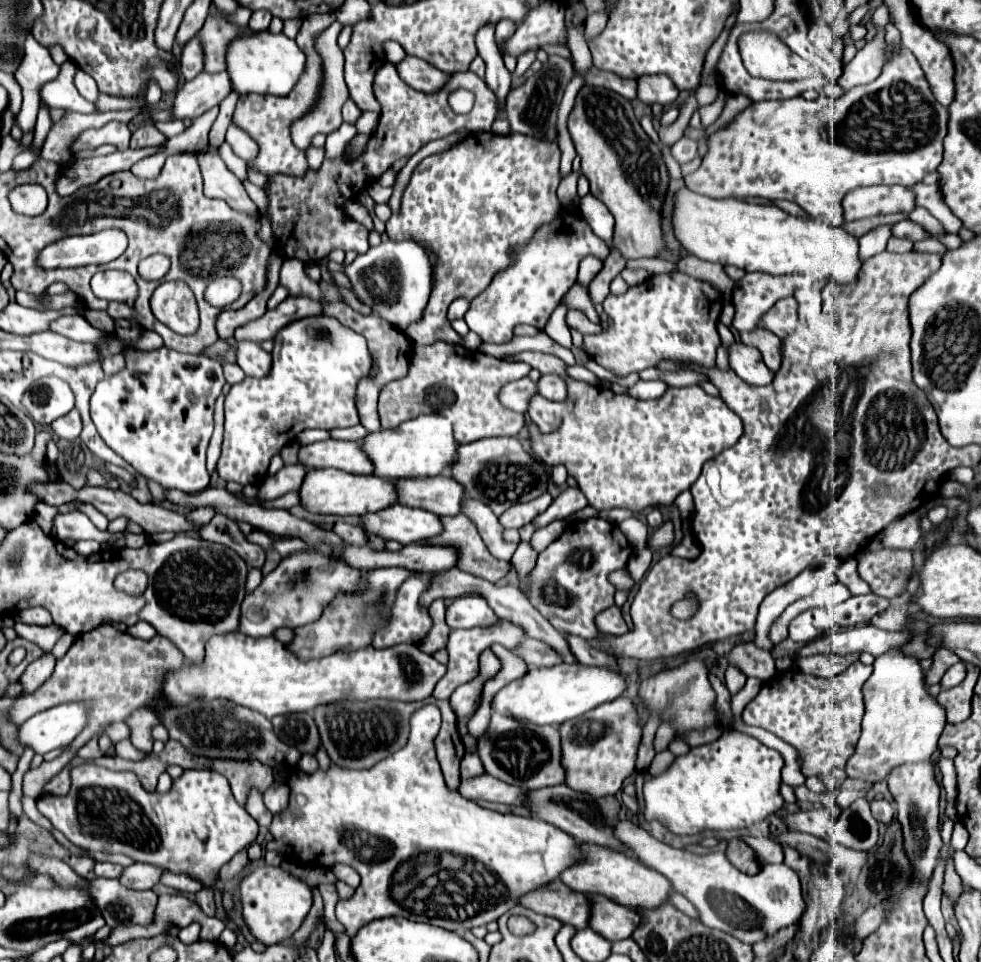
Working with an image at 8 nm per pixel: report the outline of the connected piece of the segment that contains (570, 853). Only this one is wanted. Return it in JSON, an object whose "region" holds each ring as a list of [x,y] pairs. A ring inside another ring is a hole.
{"region":[[[423,706],[411,716],[409,742],[369,770],[345,770],[331,766],[327,772],[317,770],[313,774],[303,774],[297,766],[289,768],[289,808],[273,816],[269,826],[273,840],[267,844],[267,850],[283,850],[285,854],[291,852],[299,862],[309,864],[309,860],[313,860],[327,868],[335,862],[343,862],[359,872],[361,883],[355,894],[347,901],[338,901],[335,909],[337,920],[345,926],[345,934],[349,938],[353,938],[365,924],[387,916],[427,922],[445,930],[471,930],[475,926],[485,926],[499,920],[507,910],[511,910],[511,906],[517,906],[519,898],[527,892],[555,882],[561,872],[585,862],[581,844],[577,844],[577,840],[563,830],[557,830],[553,824],[547,824],[535,816],[525,818],[515,814],[499,814],[463,798],[459,792],[451,792],[445,786],[435,756],[433,742],[439,734],[439,726],[439,708]],[[433,852],[449,852],[459,856],[435,854],[419,860],[419,856]],[[413,854],[417,862],[413,870],[409,870],[407,860]],[[473,864],[485,866],[489,874],[477,876],[477,872],[473,872]]]}

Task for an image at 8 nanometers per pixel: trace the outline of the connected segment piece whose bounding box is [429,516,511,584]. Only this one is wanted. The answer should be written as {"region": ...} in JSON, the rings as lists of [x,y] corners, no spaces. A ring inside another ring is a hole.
{"region":[[[447,516],[441,518],[443,534],[439,538],[429,540],[429,544],[453,544],[459,548],[459,562],[457,568],[469,572],[477,578],[499,582],[511,570],[511,562],[497,560],[485,546],[483,538],[477,532],[477,526],[467,516]]]}

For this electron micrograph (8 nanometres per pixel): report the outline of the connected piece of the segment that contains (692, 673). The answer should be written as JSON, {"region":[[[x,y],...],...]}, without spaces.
{"region":[[[693,658],[693,660],[687,660],[685,664],[681,664],[677,668],[669,668],[669,670],[659,672],[657,676],[651,676],[651,678],[643,680],[643,684],[641,684],[641,698],[649,704],[649,710],[651,712],[659,710],[663,720],[673,718],[673,726],[677,730],[677,738],[669,744],[669,750],[675,756],[681,756],[681,754],[689,752],[689,746],[679,738],[681,730],[705,728],[705,726],[711,726],[711,724],[719,722],[717,714],[713,712],[715,692],[713,692],[711,684],[709,684],[707,676],[709,676],[709,670],[707,670],[705,660]]]}

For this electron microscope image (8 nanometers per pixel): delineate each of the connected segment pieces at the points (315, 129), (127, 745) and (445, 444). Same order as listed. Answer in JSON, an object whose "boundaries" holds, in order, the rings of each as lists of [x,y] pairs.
{"boundaries":[[[[333,22],[317,40],[317,52],[321,54],[323,58],[323,68],[325,68],[325,80],[323,80],[323,90],[321,90],[321,100],[319,104],[307,114],[303,116],[301,120],[297,120],[293,124],[293,132],[291,132],[291,138],[293,138],[293,144],[301,150],[307,150],[311,146],[311,140],[313,136],[317,134],[331,134],[335,132],[339,126],[341,126],[341,106],[343,102],[347,100],[347,86],[345,86],[345,80],[343,80],[343,52],[339,50],[337,46],[337,38],[343,30],[343,24],[341,22]]],[[[129,740],[117,742],[117,744],[115,744],[115,752],[117,752],[117,756],[127,758],[127,760],[141,760],[141,756],[143,756],[143,752],[139,752],[137,748],[133,748]]],[[[423,414],[403,422],[399,428],[381,430],[379,434],[367,434],[361,444],[371,462],[375,464],[375,474],[389,480],[429,478],[447,474],[449,468],[457,462],[459,446],[453,438],[451,424],[441,414]]]]}

